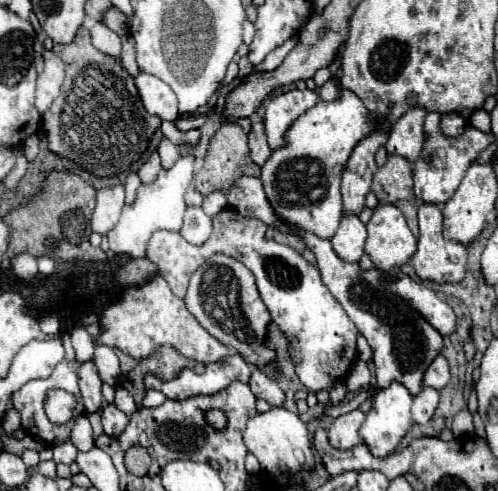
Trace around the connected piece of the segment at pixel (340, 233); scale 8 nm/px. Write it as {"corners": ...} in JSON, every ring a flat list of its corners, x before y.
{"corners":[[344,215,336,235,330,241,340,259,346,259,348,263,356,263,364,255,366,237,368,235,364,223,354,215]]}

